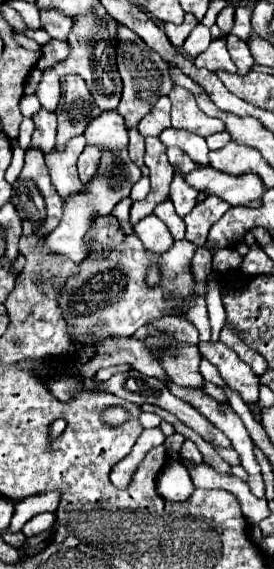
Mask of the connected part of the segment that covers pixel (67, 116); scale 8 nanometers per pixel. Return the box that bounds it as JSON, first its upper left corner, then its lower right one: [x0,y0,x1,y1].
[56,75,102,151]

